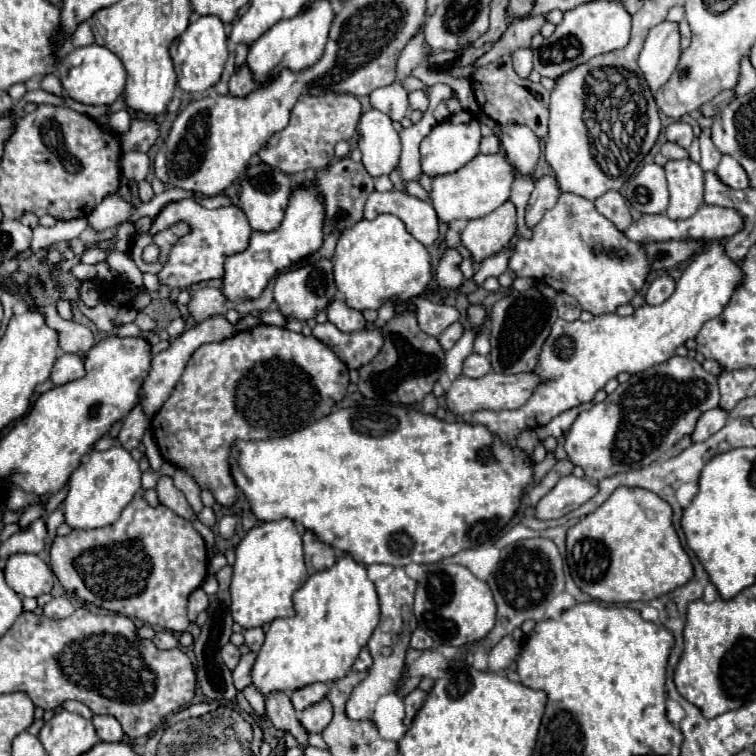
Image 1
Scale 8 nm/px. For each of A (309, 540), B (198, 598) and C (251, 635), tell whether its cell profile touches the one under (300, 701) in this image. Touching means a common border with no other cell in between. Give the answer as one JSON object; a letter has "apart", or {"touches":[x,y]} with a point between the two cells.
{"A":"apart","B":"apart","C":"apart"}

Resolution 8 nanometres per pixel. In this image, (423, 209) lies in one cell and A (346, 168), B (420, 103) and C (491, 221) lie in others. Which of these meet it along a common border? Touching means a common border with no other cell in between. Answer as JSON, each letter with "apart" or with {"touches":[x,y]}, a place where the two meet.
{"A":{"touches":[365,201]},"B":"apart","C":"apart"}

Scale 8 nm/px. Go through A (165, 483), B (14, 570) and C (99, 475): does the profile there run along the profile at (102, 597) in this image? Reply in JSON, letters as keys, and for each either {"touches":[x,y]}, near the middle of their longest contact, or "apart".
{"A":{"touches":[174,512]},"B":{"touches":[52,571]},"C":{"touches":[109,523]}}

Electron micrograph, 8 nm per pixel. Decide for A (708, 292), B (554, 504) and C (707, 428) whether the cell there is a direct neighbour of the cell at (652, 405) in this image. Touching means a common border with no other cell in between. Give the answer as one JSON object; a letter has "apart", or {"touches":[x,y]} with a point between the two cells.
{"A":{"touches":[654,365]},"B":{"touches":[590,480]},"C":{"touches":[700,416]}}

